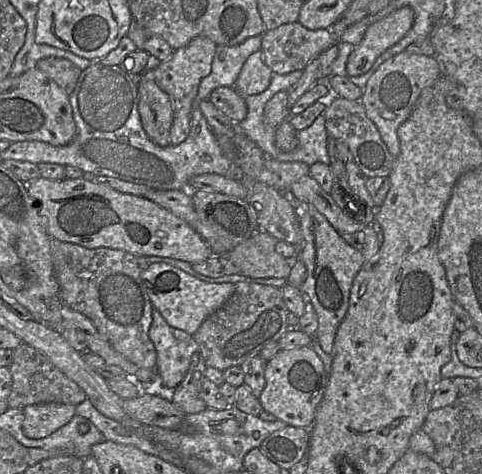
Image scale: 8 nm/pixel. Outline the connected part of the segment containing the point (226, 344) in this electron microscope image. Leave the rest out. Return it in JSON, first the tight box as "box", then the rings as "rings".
{"box":[192,283,290,371],"rings":[[[235,283],[232,295],[202,322],[192,337],[198,344],[199,352],[206,366],[224,371],[232,366],[240,366],[245,360],[259,355],[261,350],[270,343],[278,342],[290,329],[288,325],[289,314],[282,297],[282,288],[256,283]]]}

